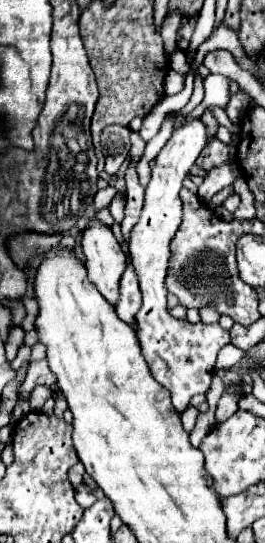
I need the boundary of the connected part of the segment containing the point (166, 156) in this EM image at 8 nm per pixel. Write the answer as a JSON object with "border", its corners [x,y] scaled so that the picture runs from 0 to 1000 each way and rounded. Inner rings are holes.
{"border":[[[709,219],[687,227],[687,234],[672,234],[649,245],[634,263],[611,271],[611,278],[589,289],[589,304],[574,308],[574,330],[551,344],[543,385],[528,407],[506,414],[491,433],[491,484],[506,488],[506,499],[528,517],[528,536],[543,547],[543,558],[513,576],[521,624],[551,669],[574,683],[574,694],[642,720],[649,746],[664,750],[672,761],[694,761],[694,753],[709,750],[717,735],[740,724],[785,720],[808,687],[815,654],[853,632],[868,632],[860,610],[845,610],[830,599],[770,599],[770,595],[725,599],[709,587],[664,587],[626,573],[626,558],[619,558],[619,540],[626,540],[619,510],[642,477],[634,451],[687,407],[687,370],[672,363],[672,352],[687,348],[687,333],[717,319],[755,278],[770,274],[777,256],[785,256],[785,234],[762,227],[762,219]]]}

